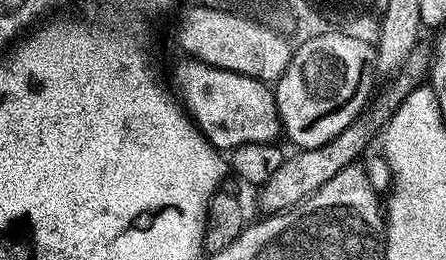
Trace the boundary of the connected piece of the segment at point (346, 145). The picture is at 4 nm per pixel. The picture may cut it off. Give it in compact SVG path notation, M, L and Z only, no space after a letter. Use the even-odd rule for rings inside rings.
M361 125L349 126L342 134L319 148L301 150L294 158L293 155L286 157L279 172L275 172L275 176L271 176L271 180L267 180L267 184L260 187L261 206L265 209L262 211L284 212L293 206L298 206L304 198L310 198L319 188L323 188L323 184L327 184L327 180L331 180L335 172L354 165L360 159L357 157L369 146L369 130Z

